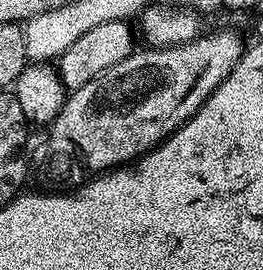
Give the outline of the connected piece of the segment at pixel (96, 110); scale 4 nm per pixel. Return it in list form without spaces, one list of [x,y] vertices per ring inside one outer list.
[[[215,30],[204,33],[202,36],[195,38],[191,42],[186,42],[180,46],[161,46],[158,48],[139,48],[136,49],[125,60],[121,60],[121,64],[113,64],[113,68],[105,68],[105,72],[101,72],[93,80],[89,80],[89,84],[81,84],[81,88],[70,91],[66,95],[61,112],[56,116],[54,122],[50,123],[49,130],[51,135],[47,138],[47,174],[55,182],[64,182],[64,187],[74,188],[82,186],[84,182],[95,177],[96,174],[105,174],[109,170],[115,169],[117,166],[126,166],[140,158],[143,154],[154,146],[159,146],[164,138],[167,138],[177,128],[181,128],[181,124],[185,124],[188,120],[199,111],[199,106],[205,104],[205,100],[209,100],[209,96],[221,84],[221,80],[225,80],[225,76],[229,76],[229,72],[239,62],[239,58],[243,55],[245,49],[244,43],[239,43],[239,38],[231,30]]]

